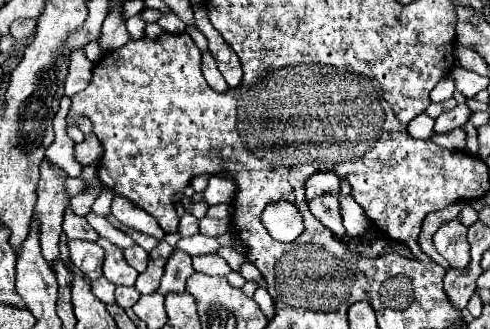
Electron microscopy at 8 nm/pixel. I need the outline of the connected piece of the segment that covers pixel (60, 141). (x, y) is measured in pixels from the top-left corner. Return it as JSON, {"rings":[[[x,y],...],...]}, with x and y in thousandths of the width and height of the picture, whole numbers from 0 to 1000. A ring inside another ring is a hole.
{"rings":[[[124,298],[120,340],[108,359],[108,389],[112,389],[112,426],[108,438],[92,456],[92,486],[120,505],[137,535],[161,541],[169,523],[169,505],[153,486],[153,432],[137,407],[137,347],[141,347],[141,298]]]}

